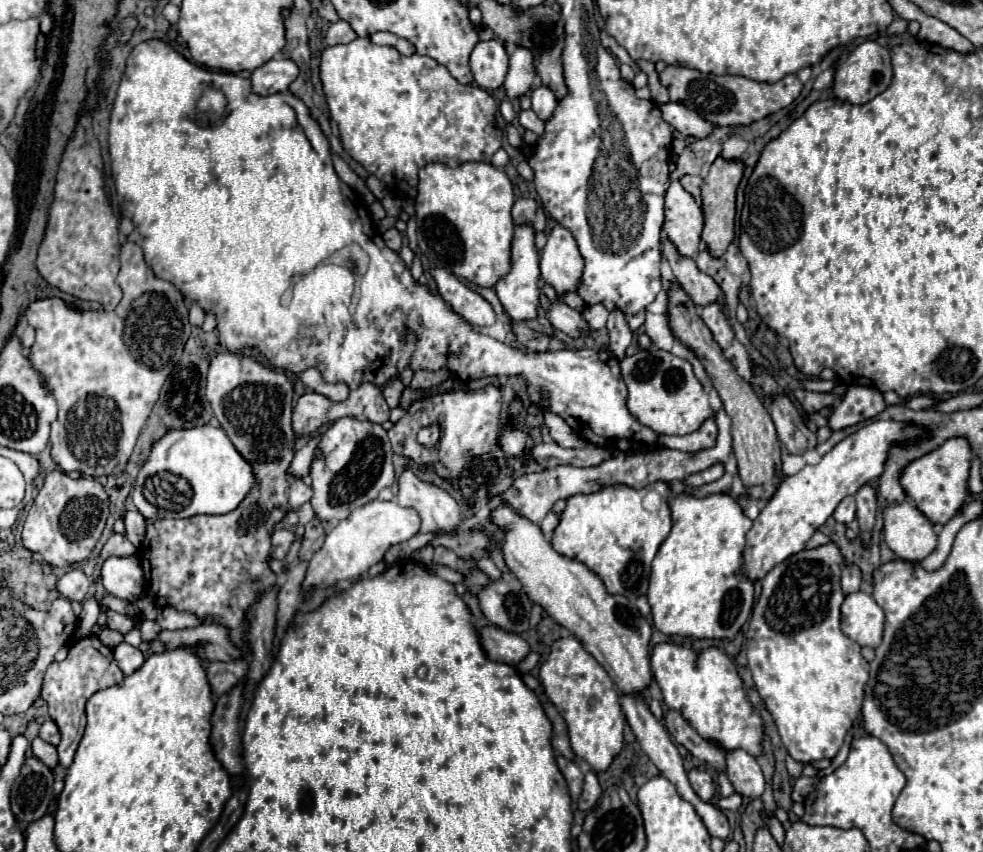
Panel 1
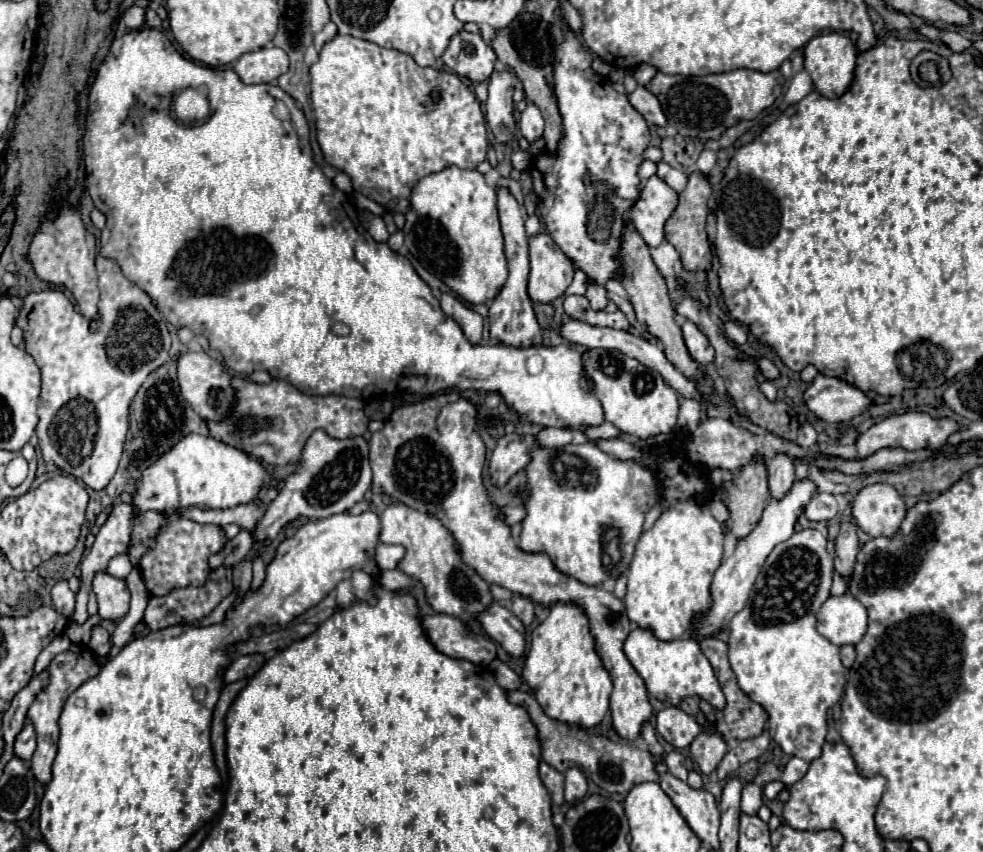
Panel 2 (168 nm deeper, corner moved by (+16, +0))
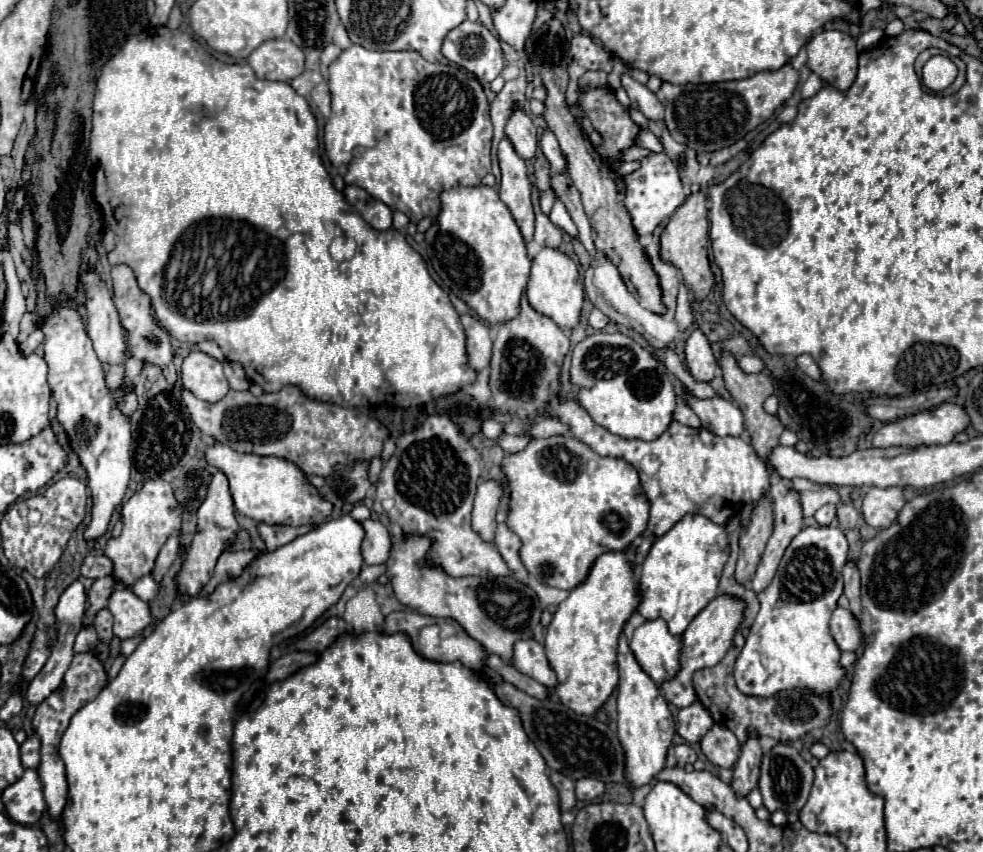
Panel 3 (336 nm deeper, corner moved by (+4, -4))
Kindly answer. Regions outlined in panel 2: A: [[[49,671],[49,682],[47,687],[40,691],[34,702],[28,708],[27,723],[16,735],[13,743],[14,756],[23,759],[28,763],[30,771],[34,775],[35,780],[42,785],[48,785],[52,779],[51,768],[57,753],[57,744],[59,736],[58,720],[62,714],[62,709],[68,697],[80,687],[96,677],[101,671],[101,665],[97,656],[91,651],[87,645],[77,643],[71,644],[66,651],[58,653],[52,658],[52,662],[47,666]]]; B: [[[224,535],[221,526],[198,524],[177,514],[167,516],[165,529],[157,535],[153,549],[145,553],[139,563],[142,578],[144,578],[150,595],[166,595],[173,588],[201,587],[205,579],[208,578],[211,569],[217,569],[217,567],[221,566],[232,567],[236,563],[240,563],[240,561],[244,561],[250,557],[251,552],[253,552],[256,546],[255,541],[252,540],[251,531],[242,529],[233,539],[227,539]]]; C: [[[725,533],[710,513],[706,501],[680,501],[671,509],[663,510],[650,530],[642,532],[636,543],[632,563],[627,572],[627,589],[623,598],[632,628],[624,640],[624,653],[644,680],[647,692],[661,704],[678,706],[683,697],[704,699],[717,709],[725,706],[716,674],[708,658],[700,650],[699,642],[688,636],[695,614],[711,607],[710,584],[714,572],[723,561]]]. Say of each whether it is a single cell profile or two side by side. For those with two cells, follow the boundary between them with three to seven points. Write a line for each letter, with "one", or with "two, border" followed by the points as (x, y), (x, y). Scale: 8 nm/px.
A: two, border (27, 722), (33, 727), (36, 741), (36, 746), (28, 762)
B: two, border (227, 539), (216, 552), (213, 552), (207, 558), (207, 564), (211, 568)
C: two, border (632, 626), (647, 627), (657, 638), (663, 640), (671, 640), (687, 635)

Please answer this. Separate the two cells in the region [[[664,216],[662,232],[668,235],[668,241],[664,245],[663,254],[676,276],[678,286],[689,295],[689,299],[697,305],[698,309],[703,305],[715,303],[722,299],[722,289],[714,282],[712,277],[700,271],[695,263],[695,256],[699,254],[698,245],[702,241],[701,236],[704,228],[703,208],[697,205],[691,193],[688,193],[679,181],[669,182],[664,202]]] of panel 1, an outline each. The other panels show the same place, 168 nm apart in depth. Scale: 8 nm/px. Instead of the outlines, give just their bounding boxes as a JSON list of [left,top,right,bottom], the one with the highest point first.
[[662,181,704,258],[663,239,722,308]]

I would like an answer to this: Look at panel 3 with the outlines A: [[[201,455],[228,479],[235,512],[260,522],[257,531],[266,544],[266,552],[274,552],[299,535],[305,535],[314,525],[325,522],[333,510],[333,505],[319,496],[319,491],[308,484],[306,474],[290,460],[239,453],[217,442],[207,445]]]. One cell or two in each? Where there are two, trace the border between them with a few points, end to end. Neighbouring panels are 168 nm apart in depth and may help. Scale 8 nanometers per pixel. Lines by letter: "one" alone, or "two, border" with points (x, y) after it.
A: two, border (260, 523), (289, 524), (291, 526), (313, 525)

